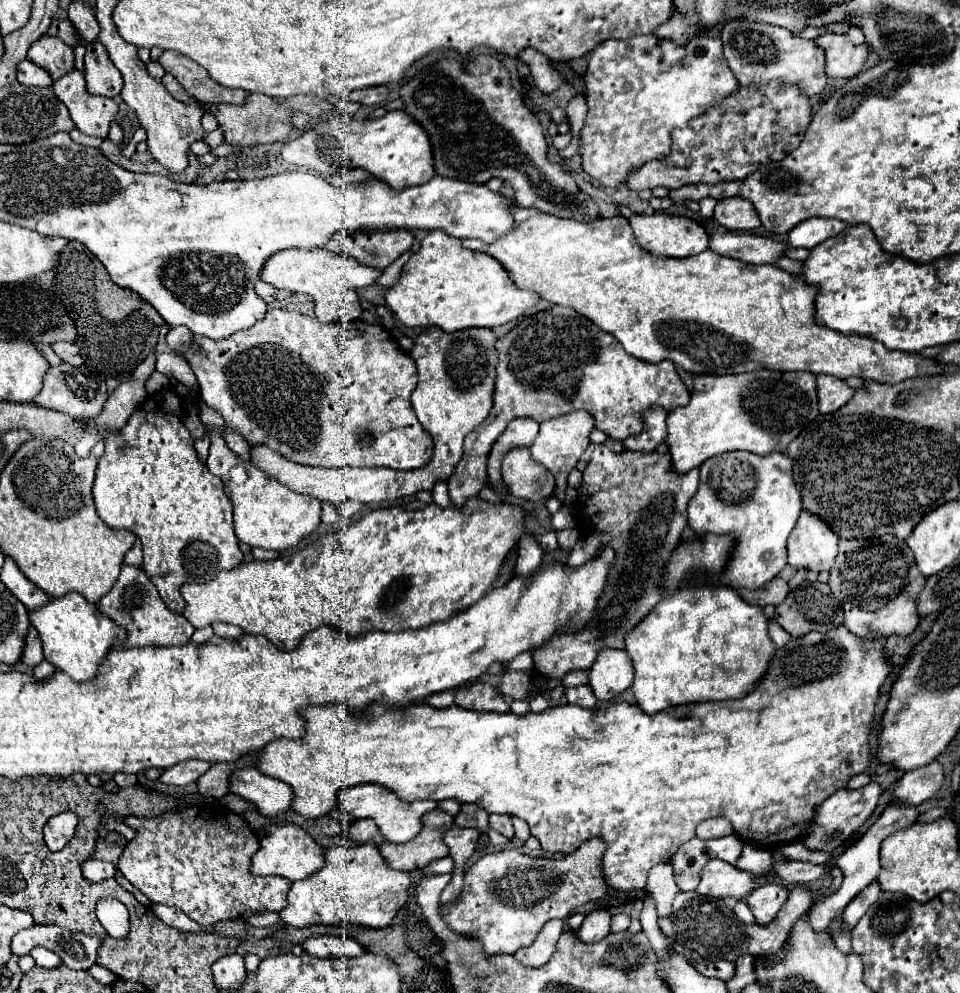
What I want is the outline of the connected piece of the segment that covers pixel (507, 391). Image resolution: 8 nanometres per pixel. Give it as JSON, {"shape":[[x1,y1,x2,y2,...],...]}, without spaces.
{"shape":[[552,305,546,311,526,317,510,333,506,333,496,341,496,351,498,351,498,369,496,369,496,385,494,385,494,407,488,419,472,433,468,433,464,441,464,457,456,465,456,471,452,473,452,477,448,479,450,497,458,509,464,507,468,499,478,497,478,493,486,485,486,459,492,449,492,443,500,437,506,425,516,417,530,417,542,423,542,421,584,409,594,417,596,427,608,433,608,437,624,441,626,437,642,431,642,409,660,405,666,411,672,411,690,401,690,393,682,383,680,375,676,373,676,367,672,365,672,361,646,363,628,355,612,335,604,333,590,319,578,315,568,307]]}

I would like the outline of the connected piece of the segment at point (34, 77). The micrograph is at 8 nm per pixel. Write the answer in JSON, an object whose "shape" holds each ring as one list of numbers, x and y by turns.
{"shape":[[28,59,22,61,20,67,18,67,18,81,22,85,28,85,28,87,48,87,48,85,52,85,52,79,48,77,48,73]]}

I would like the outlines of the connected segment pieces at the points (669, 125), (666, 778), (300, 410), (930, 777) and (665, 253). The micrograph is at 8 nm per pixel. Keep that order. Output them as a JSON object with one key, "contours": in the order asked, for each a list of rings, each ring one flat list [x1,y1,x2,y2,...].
{"contours":[[[656,35,626,41,608,39,590,55,584,79,588,115,580,135,582,167,610,189,626,185,628,175,642,163,666,157,672,145,672,129,688,125,692,117,738,89,716,35,700,35,688,47,678,47]],[[844,625,830,629,826,633,812,631,804,637,792,639,784,649,778,649,766,677,758,685,754,693,748,693,742,699,728,699,718,703,700,703,692,705,692,715,686,719,676,719,672,711,646,715,638,705,632,703,614,703,610,707,602,709,584,709,578,705,560,705,560,707,548,707,542,713,526,713,526,715,514,715,514,713,486,713,486,711,468,711,462,707,446,707,436,709,430,707,424,701,416,701,410,705,392,705,384,707,374,703,366,713,354,715,348,711,344,703,328,703,328,705,312,705,302,709,302,719,306,719,306,733,300,739,286,739,280,737,272,743,268,743,260,753,256,761,256,769,264,775,276,777,292,787,294,799,292,799,292,811,306,819,316,819,326,815,336,803,338,793,344,787,360,785,360,783,376,783,392,793,396,793,402,801,420,801,420,799,458,799,460,803,476,803,478,807,486,809,488,813,508,813,524,819,530,825,530,833,540,841,542,849,546,851,560,851,564,855,574,853,582,841,588,841,592,837,602,837,608,843,608,849,604,853,602,869,608,885,620,889,620,891,632,891,632,889,644,889,648,871,658,865,666,863,674,857,676,849,690,841,694,837,694,829,698,823,712,819,712,817,728,817,734,825,734,833,738,833,746,843,752,845,766,845,776,847,782,843,800,841,804,837,806,827,812,823,812,815,816,807,834,795,838,789,846,787,848,779,864,773,870,767,870,747,868,747,868,731,870,721,874,715,874,705,878,699,878,689,886,681,890,673,890,661,886,659,880,641,860,639,854,633,850,633]],[[270,309,262,321,258,321,254,327,244,329,240,333,232,333,232,337,214,341,208,337,196,337,196,345,200,349,188,349,184,355,188,363,192,363,192,369,196,373,199,393,202,401,218,409,218,413,224,415,226,423,230,429,242,433,252,445,268,445,276,453,284,455,286,459,300,463,300,465,314,465,314,467,392,467,392,469,414,469,414,467,424,467,432,459,434,443,432,437,424,431,420,425,412,403,410,395,414,387,418,385,418,371,416,363,408,353,402,351,402,347,394,341,392,333,384,329,382,325,372,325,364,321,352,321,352,323,320,323,316,317,308,317,302,313,290,313,284,309]],[[934,761,926,767,920,767,916,771,908,771,896,783,892,803,916,807,916,805,924,803,926,799,934,797,936,791,940,789,942,781,944,781,944,773,942,773,942,767,938,761]],[[616,205,618,207,618,213,622,217,628,219,636,239,638,239,638,245,648,251,650,255,654,257,676,257,676,259,682,259,682,257,692,257,692,255,698,255,702,253,704,249,708,249,708,233,706,229,688,219,688,217,680,217,680,215,666,215,666,213,652,213,652,215,640,215,636,211,632,211,628,205]]]}

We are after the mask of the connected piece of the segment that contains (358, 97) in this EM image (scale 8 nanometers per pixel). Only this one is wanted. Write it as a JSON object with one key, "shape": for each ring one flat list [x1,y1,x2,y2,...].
{"shape":[[380,85,380,87,364,87,364,89,354,89,350,93,350,99,362,105,380,105,386,101,388,95,388,87]]}

